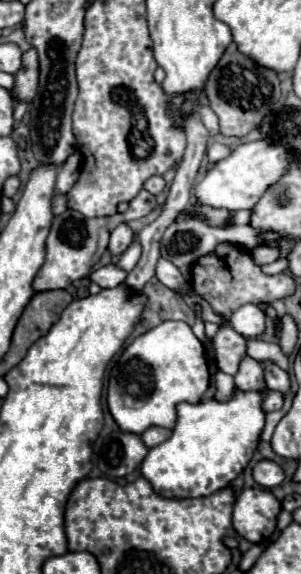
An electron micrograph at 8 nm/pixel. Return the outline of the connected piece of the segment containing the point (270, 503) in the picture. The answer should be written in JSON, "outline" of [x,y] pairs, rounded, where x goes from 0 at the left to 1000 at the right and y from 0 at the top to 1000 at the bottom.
{"outline":[[[867,848],[811,850],[784,868],[771,916],[791,934],[831,948],[890,941],[920,918],[924,892],[937,889],[910,861]]]}

